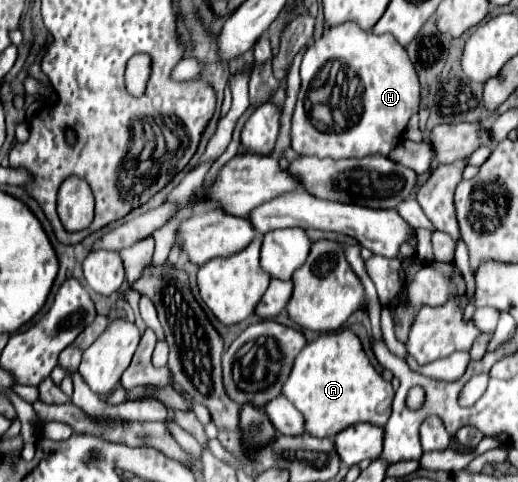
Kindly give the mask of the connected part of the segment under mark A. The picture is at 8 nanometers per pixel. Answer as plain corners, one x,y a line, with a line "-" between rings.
344,329
338,333
322,333
302,349
282,387
282,395
304,415
306,433
322,439
334,437
354,423
384,427
392,413
394,389
370,365
360,339

